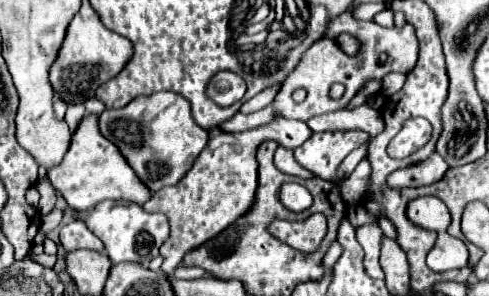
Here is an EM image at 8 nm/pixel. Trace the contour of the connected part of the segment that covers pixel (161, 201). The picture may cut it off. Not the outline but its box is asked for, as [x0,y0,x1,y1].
[143,118,312,275]

